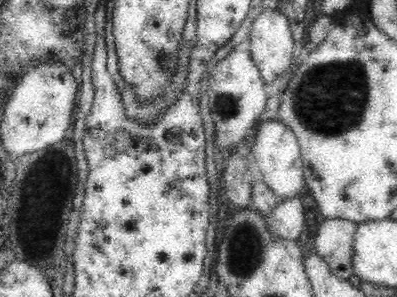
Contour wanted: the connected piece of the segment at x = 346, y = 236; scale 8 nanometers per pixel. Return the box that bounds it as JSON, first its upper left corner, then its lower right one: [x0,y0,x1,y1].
[310,219,356,279]

